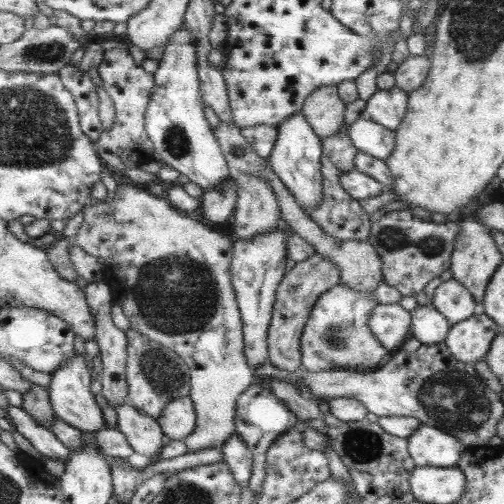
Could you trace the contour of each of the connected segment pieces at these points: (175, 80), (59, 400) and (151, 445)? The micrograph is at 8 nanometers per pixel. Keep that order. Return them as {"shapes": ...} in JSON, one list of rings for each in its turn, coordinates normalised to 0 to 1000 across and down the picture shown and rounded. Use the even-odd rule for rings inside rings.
{"shapes":[[[[373,48],[341,71],[310,149],[310,175],[292,230],[292,260],[300,268],[315,312],[367,345],[407,379],[448,363],[462,341],[423,256],[407,234],[411,210],[395,157],[395,117],[389,115],[385,71]]],[[[151,706],[127,732],[107,740],[103,750],[97,778],[117,829],[167,857],[196,859],[212,849],[206,810],[190,798],[190,786],[185,778],[185,758],[190,744],[183,734],[179,712],[171,714],[163,706]]],[[[258,798],[232,812],[232,847],[252,861],[270,899],[286,903],[304,923],[319,915],[319,903],[329,885],[325,851],[306,825],[274,813]]]]}

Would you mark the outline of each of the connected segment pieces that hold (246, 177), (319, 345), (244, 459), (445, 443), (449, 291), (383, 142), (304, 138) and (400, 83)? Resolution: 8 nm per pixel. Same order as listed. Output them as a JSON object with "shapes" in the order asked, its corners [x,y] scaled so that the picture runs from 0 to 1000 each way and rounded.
{"shapes":[[[[484,341],[464,343],[472,367],[468,413],[458,435],[464,468],[492,476],[512,464],[544,460],[558,421],[532,357]]],[[[667,563],[631,587],[597,669],[597,728],[613,738],[744,728],[770,700],[730,653],[728,633],[750,601],[742,583]]],[[[464,861],[460,869],[452,869],[450,877],[433,887],[440,891],[446,921],[456,929],[458,940],[466,944],[468,956],[476,956],[476,964],[492,964],[502,933],[500,905],[488,889],[488,881],[480,877],[480,869],[472,861]]],[[[841,841],[808,871],[813,907],[829,927],[907,927],[927,891],[913,871]]],[[[901,552],[877,558],[861,577],[857,599],[855,605],[885,631],[893,647],[925,637],[950,615],[937,583]]],[[[726,228],[714,230],[700,246],[694,246],[688,260],[698,286],[712,300],[754,317],[764,319],[782,300],[784,260],[728,236]]],[[[583,226],[550,254],[552,274],[534,310],[534,327],[563,369],[579,383],[599,417],[623,417],[635,409],[643,375],[639,375],[639,284],[635,272],[619,260],[599,226]]],[[[813,109],[790,129],[782,143],[786,171],[813,187],[819,179],[833,175],[837,163],[849,155],[857,125],[847,109]]]]}

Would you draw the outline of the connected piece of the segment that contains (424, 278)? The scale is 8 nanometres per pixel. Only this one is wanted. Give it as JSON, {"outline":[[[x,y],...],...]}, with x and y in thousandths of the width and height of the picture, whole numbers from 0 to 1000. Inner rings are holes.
{"outline":[[[804,415],[768,423],[756,429],[754,437],[738,442],[728,478],[730,484],[738,484],[738,492],[754,508],[760,560],[786,571],[798,587],[821,589],[829,579],[837,579],[837,573],[853,556],[867,548],[873,550],[881,536],[895,532],[895,504],[913,458],[915,452],[907,438],[889,438],[885,442],[845,440]]]}

